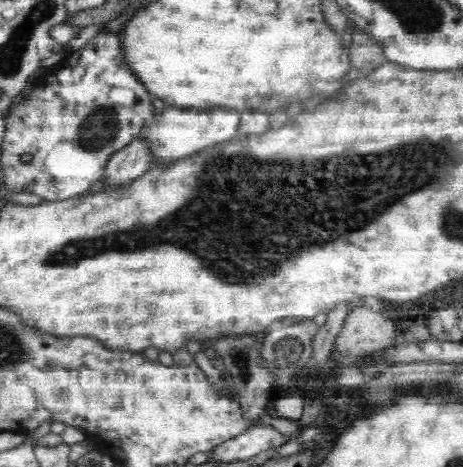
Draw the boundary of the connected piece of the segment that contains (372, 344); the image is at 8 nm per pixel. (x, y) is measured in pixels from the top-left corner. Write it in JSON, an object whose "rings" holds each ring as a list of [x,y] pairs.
{"rings":[[[370,306],[357,307],[347,317],[338,339],[336,348],[349,355],[367,355],[391,345],[400,338],[397,324],[387,318],[385,311],[373,312]]]}

